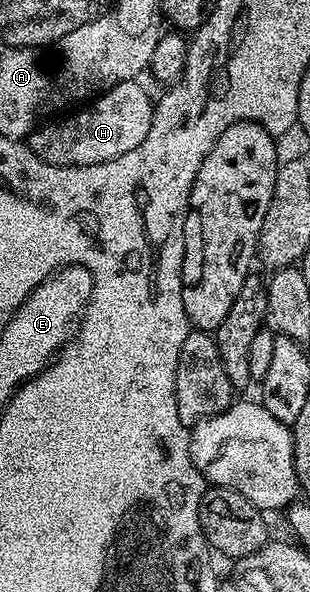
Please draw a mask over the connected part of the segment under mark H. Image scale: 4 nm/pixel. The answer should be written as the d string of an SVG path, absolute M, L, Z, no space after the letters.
M122 81L95 96L87 106L80 109L85 111L80 111L77 115L69 114L64 117L69 119L64 119L61 123L48 121L37 126L27 136L26 142L42 161L53 163L56 167L89 167L110 161L114 157L122 157L122 153L130 153L130 149L142 145L146 133L150 133L153 106L153 96L148 96L147 89L140 81Z

